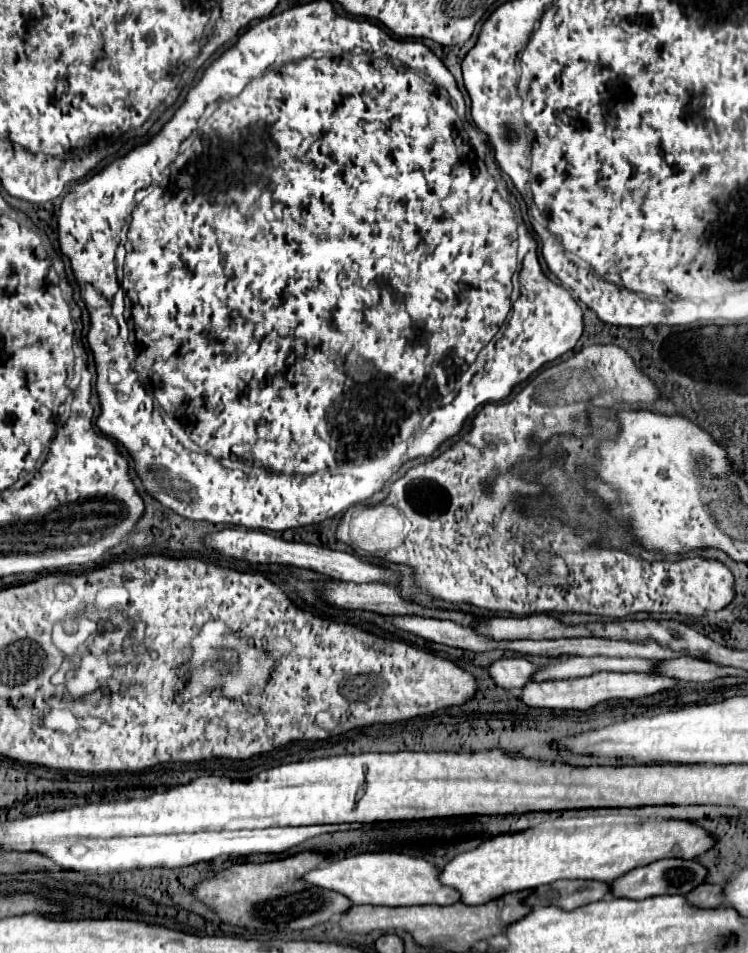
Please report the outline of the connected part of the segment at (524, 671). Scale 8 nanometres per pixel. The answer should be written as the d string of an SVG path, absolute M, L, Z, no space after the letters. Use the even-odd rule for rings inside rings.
M501 658L489 666L489 674L493 676L495 684L501 688L519 688L523 690L529 682L533 682L533 676L539 668L531 664L527 658Z

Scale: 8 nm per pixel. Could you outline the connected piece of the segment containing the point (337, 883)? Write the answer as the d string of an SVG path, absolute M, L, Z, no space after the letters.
M363 852L333 860L327 866L315 868L305 874L305 880L335 892L345 894L353 904L371 906L415 906L415 904L439 904L451 906L461 900L461 894L441 884L439 868L425 858L399 854L399 852Z

